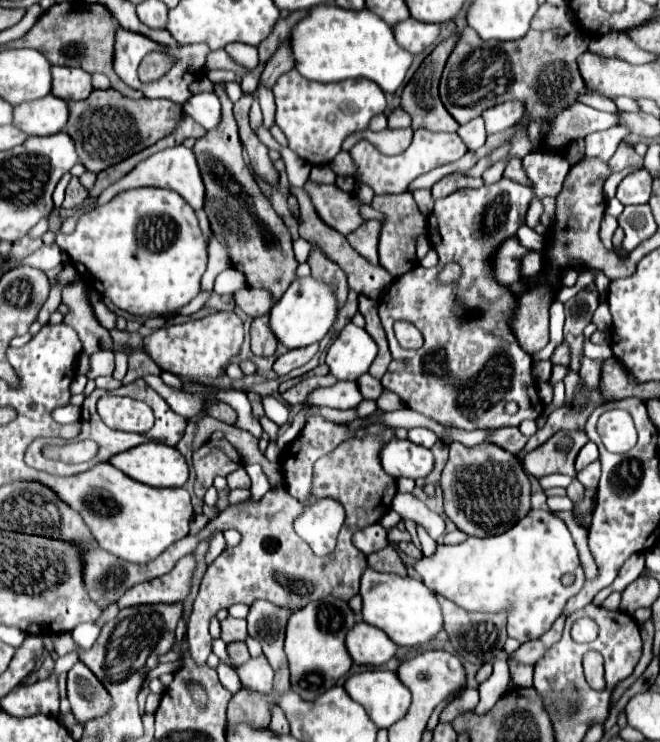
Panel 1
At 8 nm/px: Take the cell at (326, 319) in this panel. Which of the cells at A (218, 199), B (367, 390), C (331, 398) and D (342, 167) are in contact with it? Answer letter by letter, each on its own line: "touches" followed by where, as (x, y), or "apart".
A: touches (286, 290)
B: apart
C: apart
D: apart

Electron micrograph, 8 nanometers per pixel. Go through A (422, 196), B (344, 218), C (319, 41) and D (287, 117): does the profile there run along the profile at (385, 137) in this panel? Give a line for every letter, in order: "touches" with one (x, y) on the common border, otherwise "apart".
A: apart
B: apart
C: apart
D: touches (351, 135)

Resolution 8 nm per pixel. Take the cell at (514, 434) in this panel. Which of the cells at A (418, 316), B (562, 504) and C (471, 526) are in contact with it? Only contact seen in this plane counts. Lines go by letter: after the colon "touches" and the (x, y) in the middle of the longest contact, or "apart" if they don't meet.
A: touches (505, 426)
B: apart
C: touches (501, 446)

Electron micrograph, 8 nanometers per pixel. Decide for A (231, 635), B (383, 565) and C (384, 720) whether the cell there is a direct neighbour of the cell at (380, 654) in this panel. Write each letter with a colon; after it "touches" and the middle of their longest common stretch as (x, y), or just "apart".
A: apart
B: apart
C: touches (376, 667)

